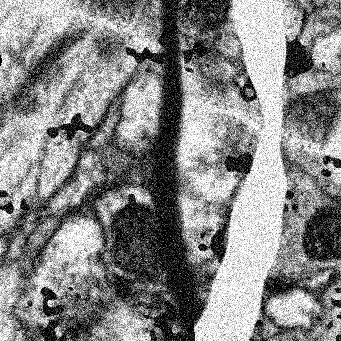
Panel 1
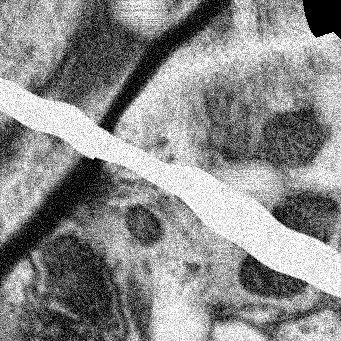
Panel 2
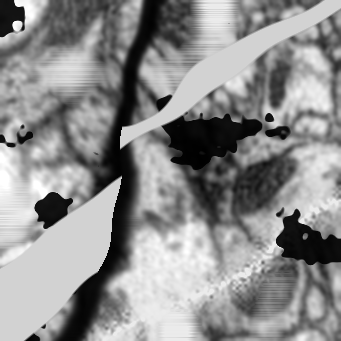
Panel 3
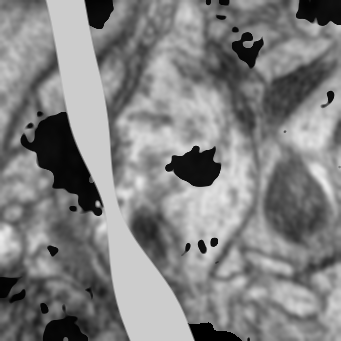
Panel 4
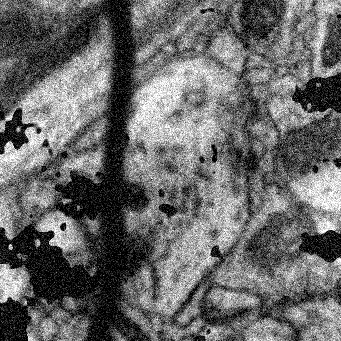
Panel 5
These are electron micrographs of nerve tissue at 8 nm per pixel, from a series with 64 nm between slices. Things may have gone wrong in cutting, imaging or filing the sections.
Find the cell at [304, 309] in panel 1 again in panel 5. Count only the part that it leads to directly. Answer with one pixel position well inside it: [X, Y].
[272, 335]

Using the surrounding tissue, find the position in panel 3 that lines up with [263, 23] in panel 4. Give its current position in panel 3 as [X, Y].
[240, 106]

